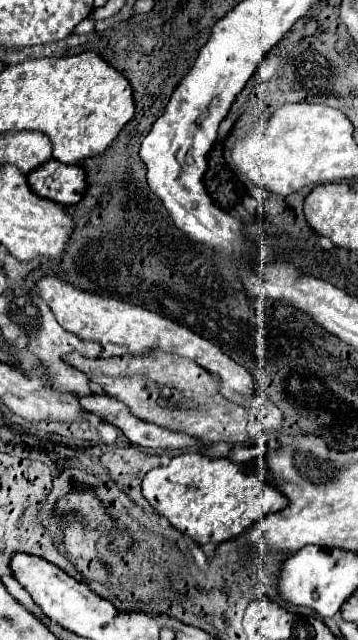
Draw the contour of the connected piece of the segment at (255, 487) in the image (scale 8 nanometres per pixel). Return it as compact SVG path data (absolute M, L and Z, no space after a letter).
M200 453L178 455L170 461L168 467L156 467L148 471L142 479L142 495L158 515L166 517L172 523L172 527L192 537L198 545L220 545L224 541L236 539L254 523L258 523L264 515L276 513L288 505L288 499L270 483L260 481L252 469L228 459L210 459Z

